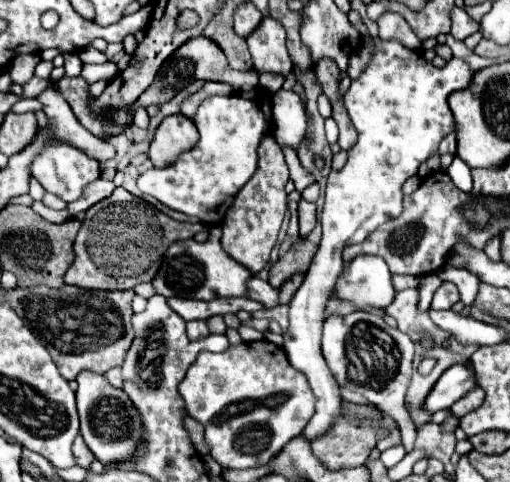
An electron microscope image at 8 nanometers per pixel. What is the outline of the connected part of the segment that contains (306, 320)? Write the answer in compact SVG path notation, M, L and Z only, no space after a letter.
M375 38L373 42L373 60L345 92L345 106L359 132L359 140L349 150L347 164L341 170L331 170L327 178L325 208L321 214L323 238L303 284L287 304L289 328L283 332L285 354L291 366L307 376L313 394L317 396L315 414L301 432L307 442L329 432L341 416L339 386L333 374L329 374L321 354L325 306L331 300L333 286L343 270L341 252L351 244L363 242L373 230L377 230L377 226L401 214L405 180L415 176L419 164L437 150L439 142L451 130L455 130L453 112L447 104L449 94L469 86L473 76L473 70L459 58L451 58L445 68L435 68L421 52L409 50L397 40L385 42Z

